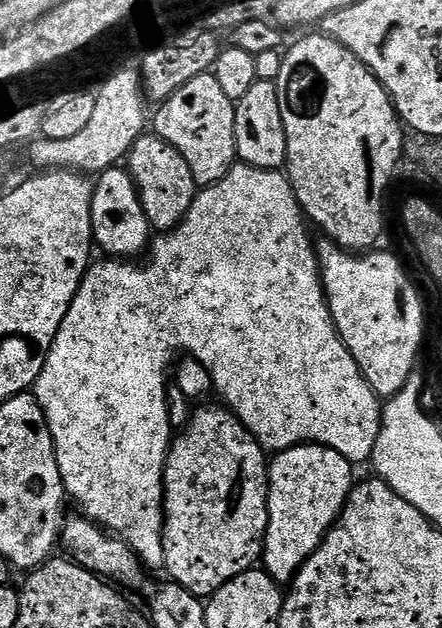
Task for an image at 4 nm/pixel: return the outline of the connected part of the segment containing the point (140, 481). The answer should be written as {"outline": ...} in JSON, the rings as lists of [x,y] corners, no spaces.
{"outline":[[[237,164],[222,180],[199,191],[188,215],[171,232],[164,232],[151,243],[141,266],[132,260],[104,260],[89,265],[88,272],[80,282],[78,292],[58,328],[50,352],[44,361],[44,371],[38,376],[34,393],[48,421],[50,436],[54,440],[58,472],[64,481],[67,497],[80,506],[85,515],[98,526],[104,527],[115,537],[124,539],[128,547],[140,557],[149,571],[160,570],[164,565],[164,465],[168,460],[168,448],[172,445],[174,431],[168,415],[166,392],[168,382],[164,373],[173,365],[172,354],[192,352],[196,345],[208,342],[208,322],[204,317],[208,310],[204,306],[224,306],[224,398],[227,409],[239,418],[241,424],[256,437],[256,441],[268,452],[289,450],[295,446],[315,444],[337,450],[353,464],[367,463],[374,452],[374,444],[380,435],[382,402],[362,376],[354,356],[342,344],[330,316],[328,297],[324,295],[324,281],[320,278],[320,262],[316,258],[316,246],[308,235],[310,231],[306,215],[294,196],[294,188],[288,183],[287,173],[280,170],[263,170],[253,166]]]}

